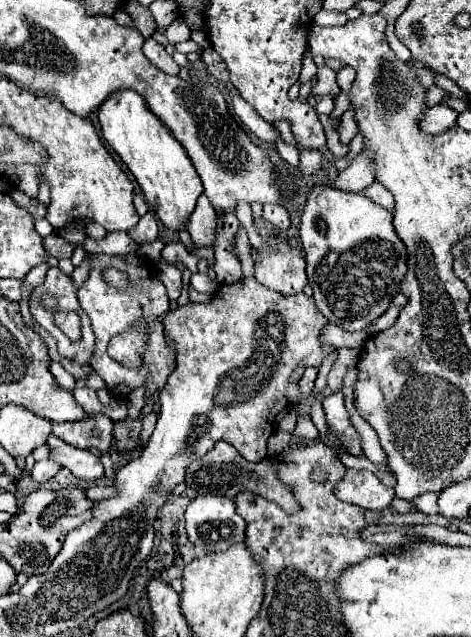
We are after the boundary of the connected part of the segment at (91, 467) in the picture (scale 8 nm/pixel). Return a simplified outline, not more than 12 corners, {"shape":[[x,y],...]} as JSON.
{"shape":[[49,435],[51,459],[75,477],[95,481],[103,465],[93,453],[79,451]]}

